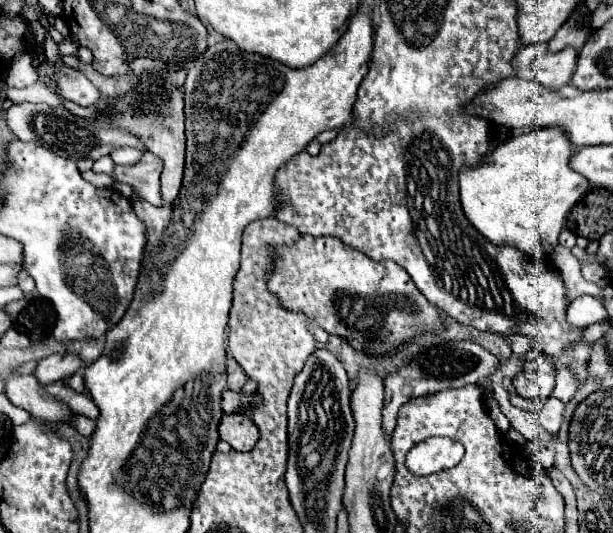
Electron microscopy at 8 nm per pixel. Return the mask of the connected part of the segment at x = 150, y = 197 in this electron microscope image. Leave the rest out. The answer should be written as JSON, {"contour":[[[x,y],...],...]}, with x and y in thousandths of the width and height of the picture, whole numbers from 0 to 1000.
{"contour":[[[237,285],[227,308],[220,311],[188,311],[188,330],[194,341],[210,345],[220,360],[230,364],[230,371],[250,386],[263,386],[263,360],[259,360],[259,326],[263,326],[266,304],[246,289]]]}

